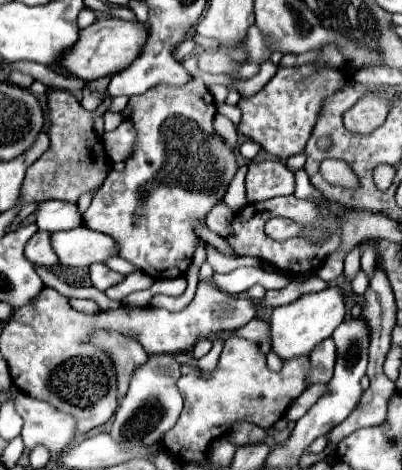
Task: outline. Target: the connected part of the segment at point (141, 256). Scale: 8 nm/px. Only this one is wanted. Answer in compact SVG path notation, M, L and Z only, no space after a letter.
M193 78L181 88L159 84L141 96L133 96L129 104L133 106L133 114L129 116L129 120L133 122L135 132L137 132L133 156L129 156L129 162L125 162L125 168L121 172L117 170L109 172L103 186L97 190L91 206L83 214L85 226L113 236L117 244L121 246L119 256L129 260L139 270L153 276L155 280L183 276L199 244L205 246L207 262L213 266L215 272L231 272L237 266L260 267L261 261L255 257L229 258L229 256L223 256L221 252L205 244L195 234L195 226L205 220L209 210L215 206L215 202L223 200L229 182L239 170L239 162L237 162L233 148L225 144L223 138L213 130L213 116L217 108L205 84L197 78Z

